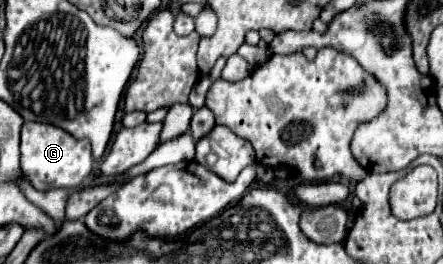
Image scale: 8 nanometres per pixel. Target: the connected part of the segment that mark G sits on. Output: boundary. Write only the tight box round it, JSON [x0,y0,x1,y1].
[20,123,92,191]

